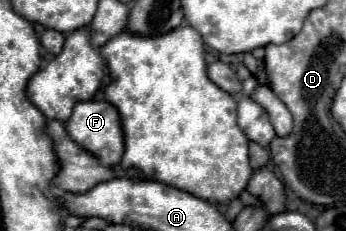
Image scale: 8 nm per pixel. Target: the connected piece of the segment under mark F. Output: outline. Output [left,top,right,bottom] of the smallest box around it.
[65,100,123,166]

